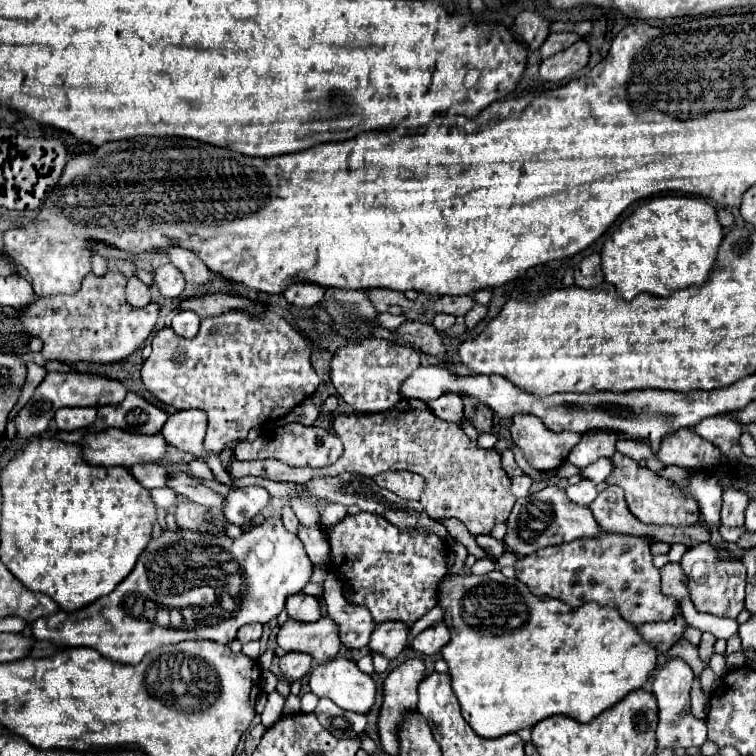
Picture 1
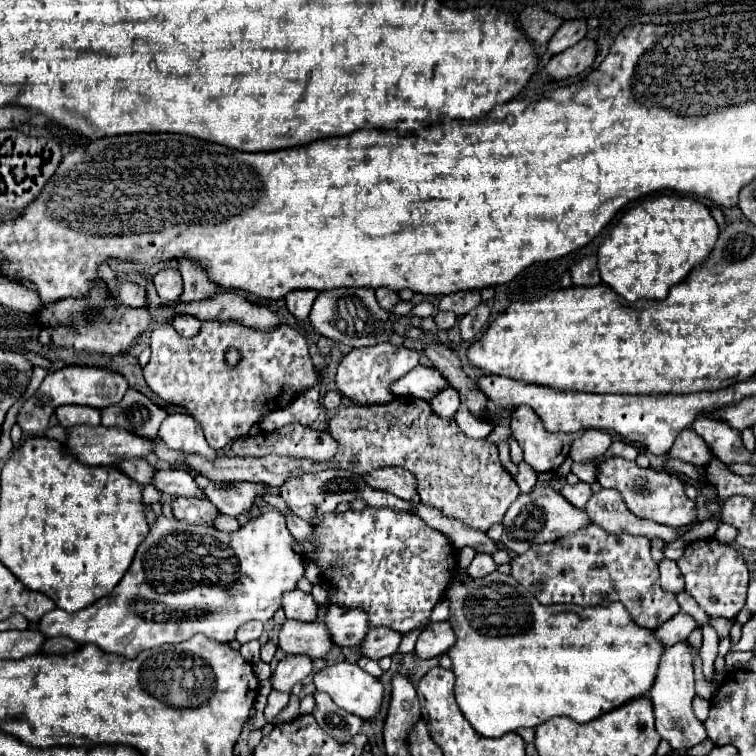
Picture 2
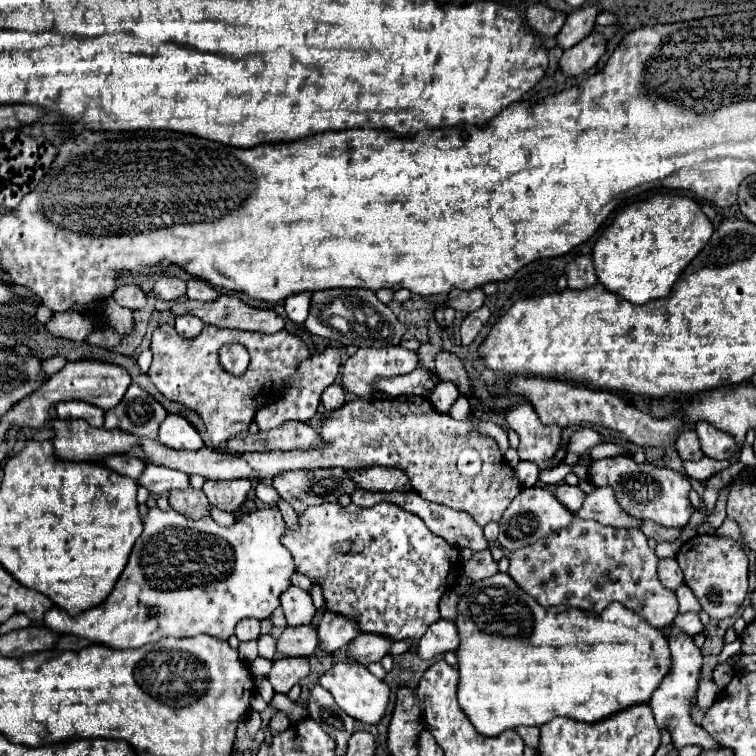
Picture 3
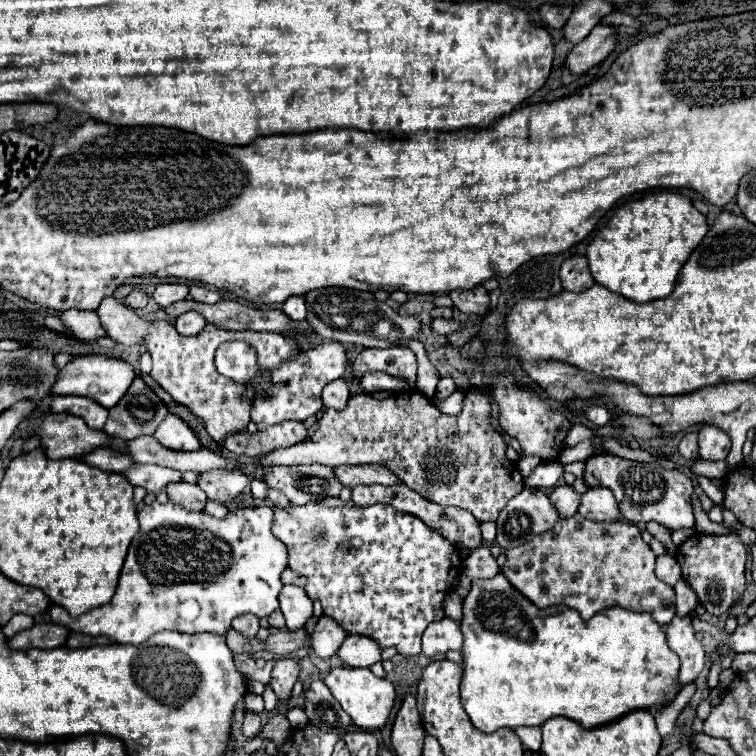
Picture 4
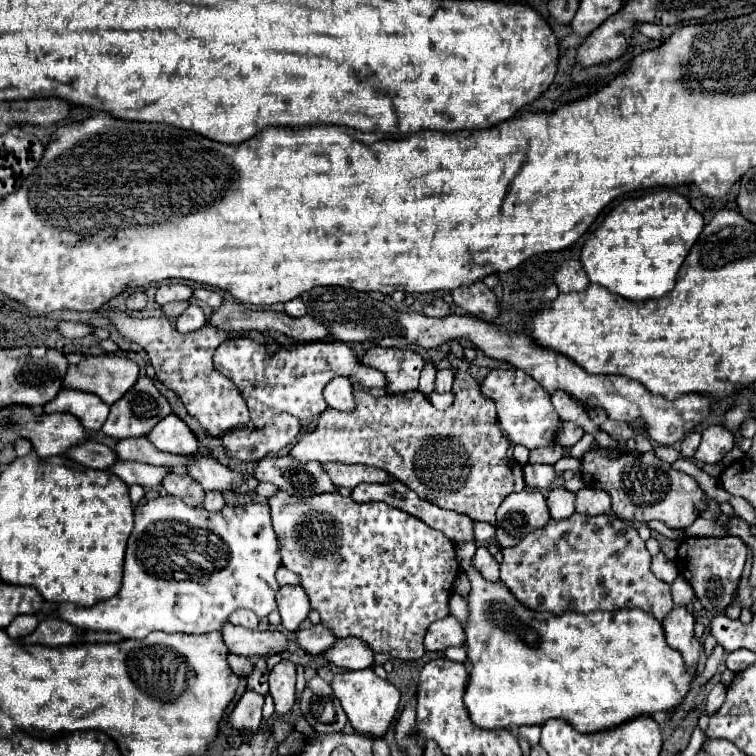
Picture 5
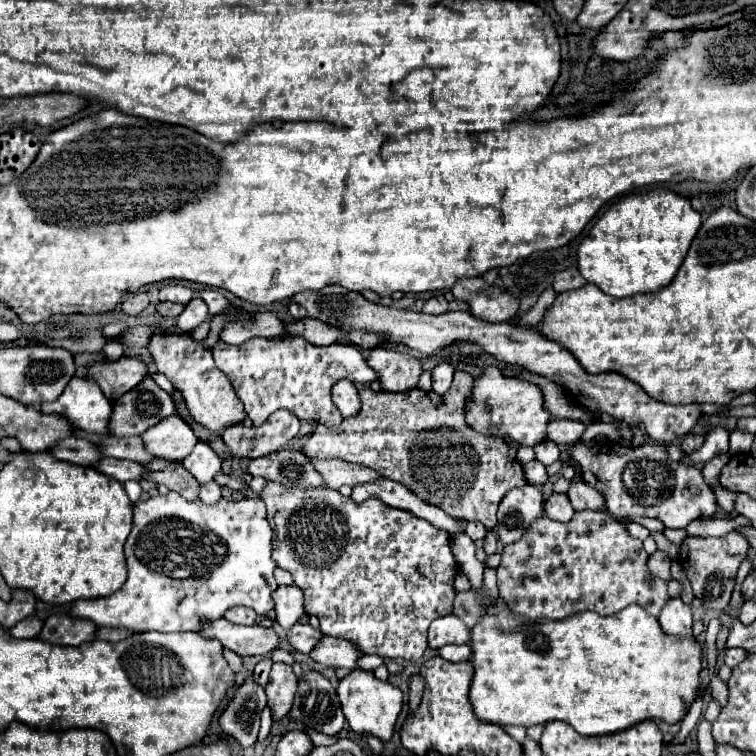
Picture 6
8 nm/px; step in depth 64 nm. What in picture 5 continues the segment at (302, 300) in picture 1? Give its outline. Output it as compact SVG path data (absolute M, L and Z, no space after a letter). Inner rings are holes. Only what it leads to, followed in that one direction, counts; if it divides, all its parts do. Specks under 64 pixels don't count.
M294 298L294 300L286 302L286 304L284 304L284 308L286 308L286 314L288 314L288 316L292 316L292 318L300 318L300 316L304 316L304 314L306 314L304 302L302 302L300 298Z

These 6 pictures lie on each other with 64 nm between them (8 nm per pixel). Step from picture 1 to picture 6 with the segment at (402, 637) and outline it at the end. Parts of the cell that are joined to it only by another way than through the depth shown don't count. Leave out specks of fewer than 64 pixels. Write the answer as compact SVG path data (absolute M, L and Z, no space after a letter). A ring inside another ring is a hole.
M324 636L320 640L320 644L312 650L310 658L324 666L330 666L330 668L356 670L362 656L360 656L360 652L356 652L356 648L352 648L352 644L348 644L348 640Z

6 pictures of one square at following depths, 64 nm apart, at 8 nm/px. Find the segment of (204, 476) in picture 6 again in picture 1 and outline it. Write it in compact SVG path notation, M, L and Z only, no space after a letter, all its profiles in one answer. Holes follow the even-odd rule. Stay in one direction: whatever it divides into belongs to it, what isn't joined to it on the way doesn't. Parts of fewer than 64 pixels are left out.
M260 486L238 488L226 498L224 516L236 526L244 526L256 514L262 514L268 506L270 506L270 494L264 488Z

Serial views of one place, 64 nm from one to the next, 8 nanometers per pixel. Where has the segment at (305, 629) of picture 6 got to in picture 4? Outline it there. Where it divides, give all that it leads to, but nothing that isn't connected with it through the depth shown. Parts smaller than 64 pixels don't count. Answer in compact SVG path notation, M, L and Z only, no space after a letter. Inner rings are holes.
M320 616L312 632L312 650L320 658L330 658L332 654L338 652L342 640L346 638L348 634L344 632L344 628L340 628L340 624L336 624L336 620L332 620L330 616Z

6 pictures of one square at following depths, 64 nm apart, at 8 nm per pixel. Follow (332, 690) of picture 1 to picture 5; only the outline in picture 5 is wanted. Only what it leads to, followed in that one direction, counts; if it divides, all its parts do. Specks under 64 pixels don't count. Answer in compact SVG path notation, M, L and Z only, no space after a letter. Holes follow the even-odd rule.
M364 668L364 670L344 670L334 674L330 686L356 732L370 734L370 736L384 736L400 702L400 692L394 684L378 678L372 668Z

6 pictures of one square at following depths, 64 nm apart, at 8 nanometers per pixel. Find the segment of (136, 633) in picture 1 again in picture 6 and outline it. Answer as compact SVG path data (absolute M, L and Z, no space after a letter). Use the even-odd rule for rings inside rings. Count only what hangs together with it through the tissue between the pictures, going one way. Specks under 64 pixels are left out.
M168 492L166 496L156 496L156 498L148 498L144 502L136 502L134 504L134 526L132 526L132 532L128 536L124 548L126 548L126 566L128 566L128 578L126 578L124 586L118 592L110 594L108 598L78 600L78 602L74 602L72 608L70 608L70 616L72 618L90 620L98 628L108 626L108 628L122 628L122 630L128 630L128 632L150 632L150 630L156 630L156 632L192 632L192 630L196 630L198 632L204 622L222 618L224 612L230 610L230 608L234 608L234 606L248 606L258 616L266 616L270 610L274 610L272 592L276 590L278 584L274 580L276 562L272 560L272 528L270 528L270 524L266 520L266 508L264 508L264 502L260 498L246 498L246 500L240 500L240 502L220 500L216 506L206 506L200 500L188 502L180 494Z

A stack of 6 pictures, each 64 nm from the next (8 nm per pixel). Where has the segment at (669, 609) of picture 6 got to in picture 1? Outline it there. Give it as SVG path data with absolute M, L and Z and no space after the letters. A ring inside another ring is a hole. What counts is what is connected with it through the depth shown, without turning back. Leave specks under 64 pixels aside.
M668 660L656 674L654 684L650 686L656 700L658 700L658 728L656 728L656 754L666 748L690 748L701 747L706 742L706 722L696 720L690 714L690 686L692 686L694 672L692 668L680 660Z

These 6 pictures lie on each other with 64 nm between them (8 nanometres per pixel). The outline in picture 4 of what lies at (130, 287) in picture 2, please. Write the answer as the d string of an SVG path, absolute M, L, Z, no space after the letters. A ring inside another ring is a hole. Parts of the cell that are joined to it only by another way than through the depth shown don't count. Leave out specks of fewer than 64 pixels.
M132 290L132 292L124 298L124 304L130 306L130 308L134 308L134 310L144 308L146 302L148 302L148 296L146 296L142 290Z

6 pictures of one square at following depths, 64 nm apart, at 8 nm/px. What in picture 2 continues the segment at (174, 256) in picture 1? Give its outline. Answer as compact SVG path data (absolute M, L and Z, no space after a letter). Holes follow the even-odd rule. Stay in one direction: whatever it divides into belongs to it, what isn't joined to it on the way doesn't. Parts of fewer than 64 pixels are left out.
M186 256L178 258L178 266L180 266L180 274L184 278L184 292L180 294L182 302L204 300L218 290L218 284L210 282L206 270L200 264L196 264L194 260L188 260Z

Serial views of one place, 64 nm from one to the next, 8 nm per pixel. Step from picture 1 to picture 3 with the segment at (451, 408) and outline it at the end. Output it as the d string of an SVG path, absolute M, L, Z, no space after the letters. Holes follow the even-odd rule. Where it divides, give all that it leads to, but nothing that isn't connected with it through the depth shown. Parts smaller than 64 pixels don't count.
M440 382L436 386L436 390L432 392L432 396L430 396L430 402L436 408L436 412L448 414L450 408L454 406L454 402L458 400L458 396L460 396L458 388L452 382Z

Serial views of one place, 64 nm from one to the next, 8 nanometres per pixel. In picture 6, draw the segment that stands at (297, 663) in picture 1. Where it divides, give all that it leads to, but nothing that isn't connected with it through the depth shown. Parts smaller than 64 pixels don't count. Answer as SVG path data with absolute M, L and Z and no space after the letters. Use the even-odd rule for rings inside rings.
M274 664L270 672L270 682L266 686L266 696L268 696L268 706L272 708L272 718L280 720L284 718L290 708L292 700L296 696L296 676L292 672L290 664Z

